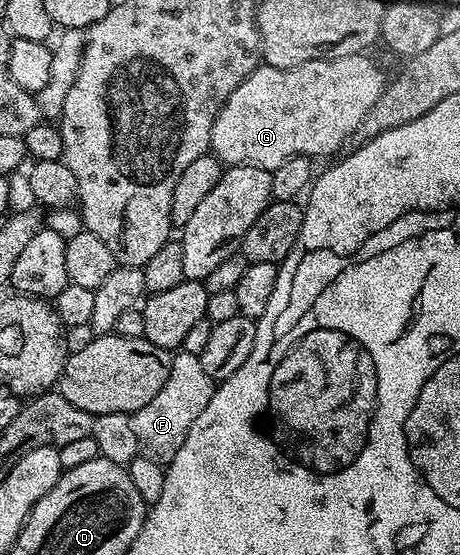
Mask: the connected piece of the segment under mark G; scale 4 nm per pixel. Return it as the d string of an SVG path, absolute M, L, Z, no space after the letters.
M357 54L333 60L311 60L300 68L275 68L269 64L257 66L220 107L212 127L211 155L219 158L225 166L245 164L258 166L267 172L273 172L282 166L282 162L295 156L335 157L335 152L344 143L347 145L358 126L362 126L366 114L370 114L370 106L374 106L384 93L386 75L370 57Z

